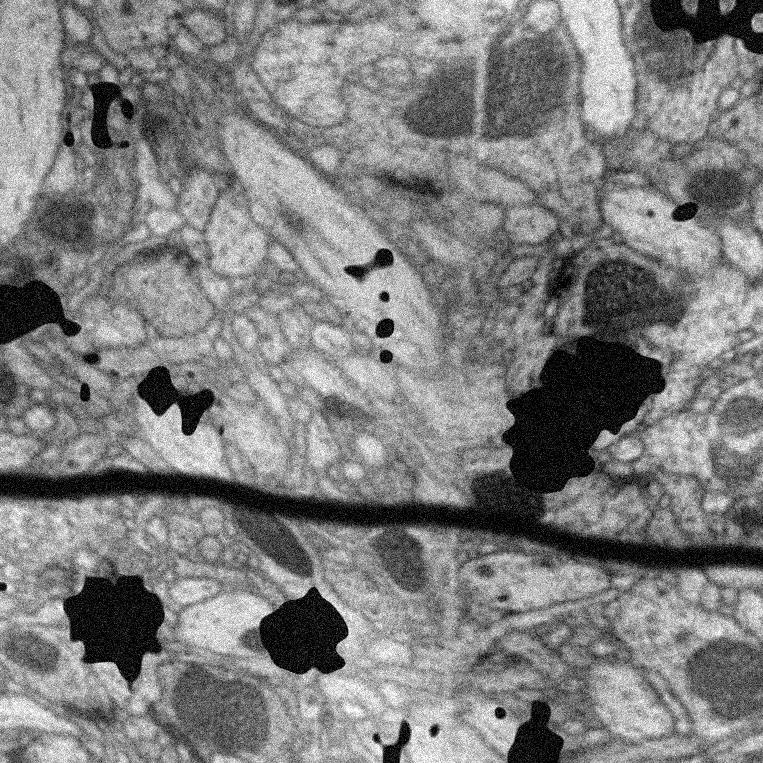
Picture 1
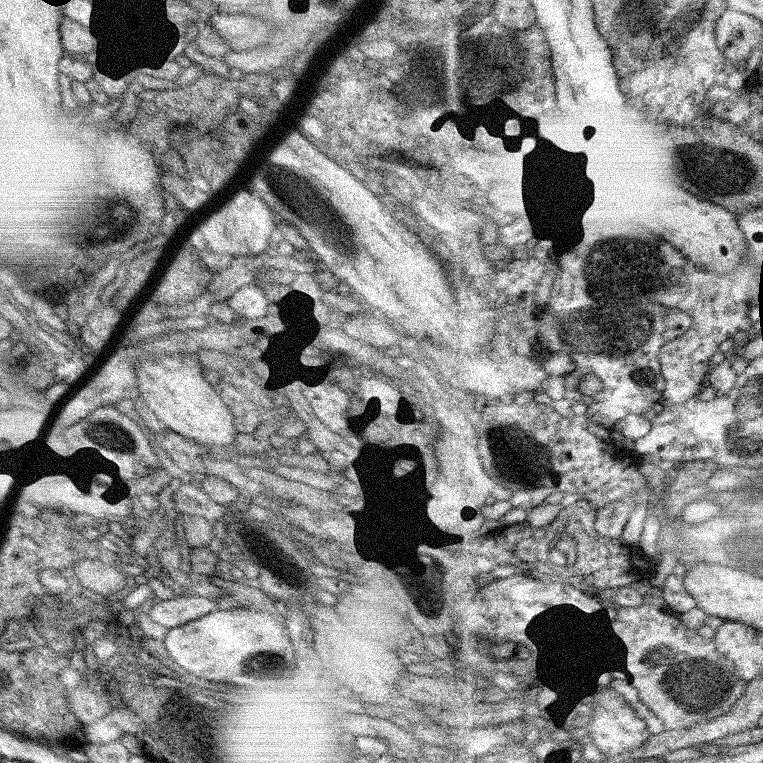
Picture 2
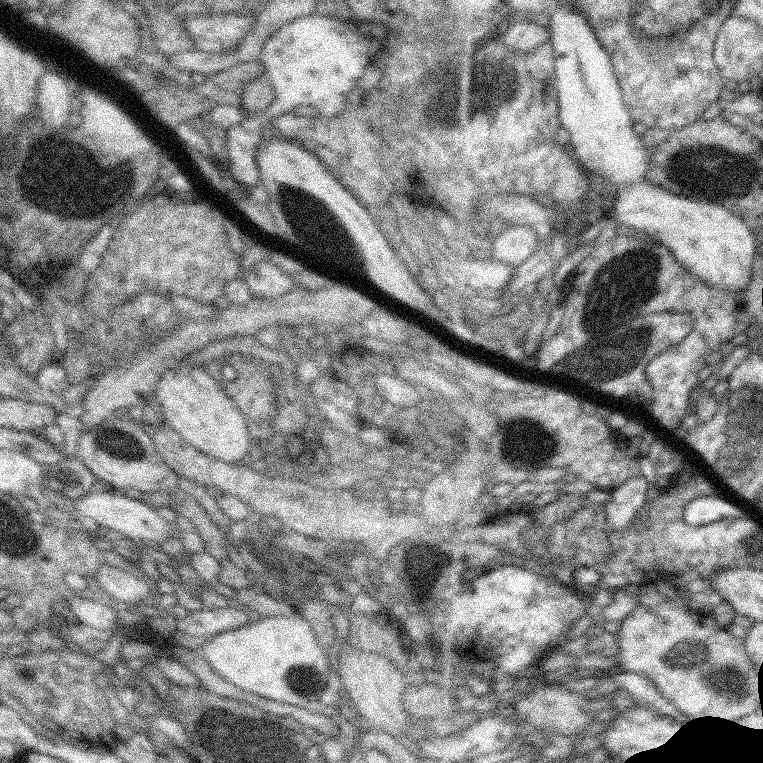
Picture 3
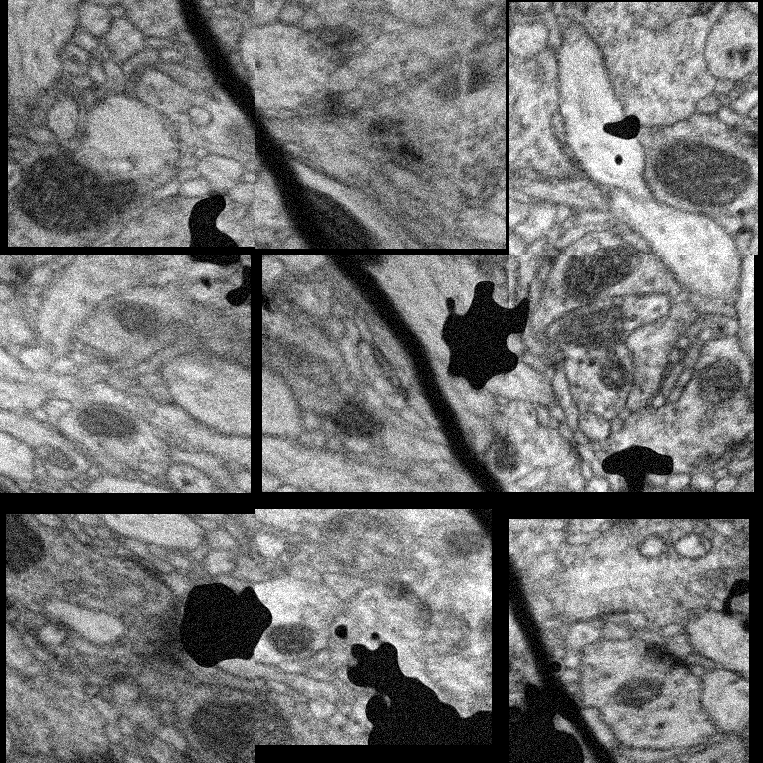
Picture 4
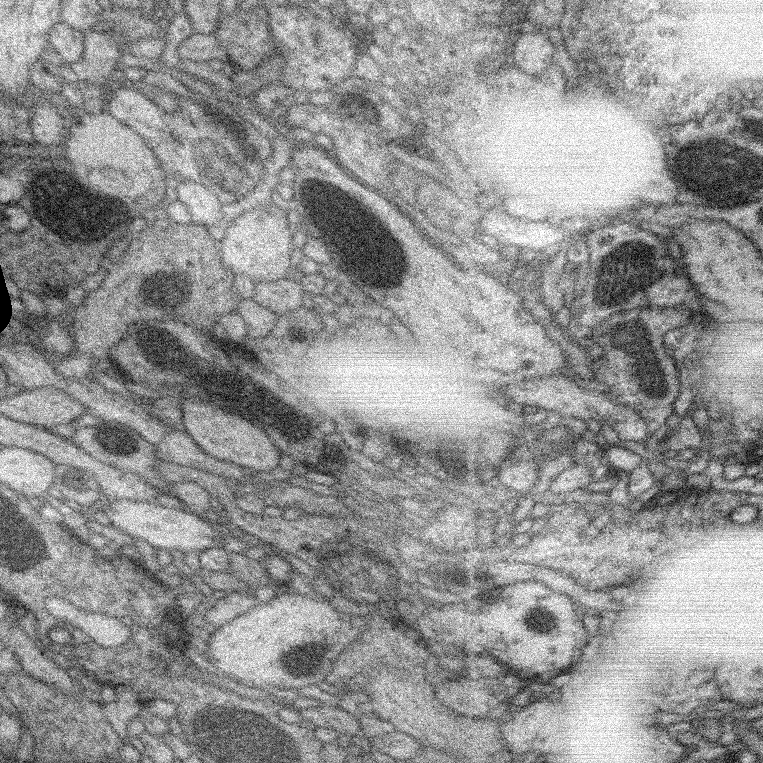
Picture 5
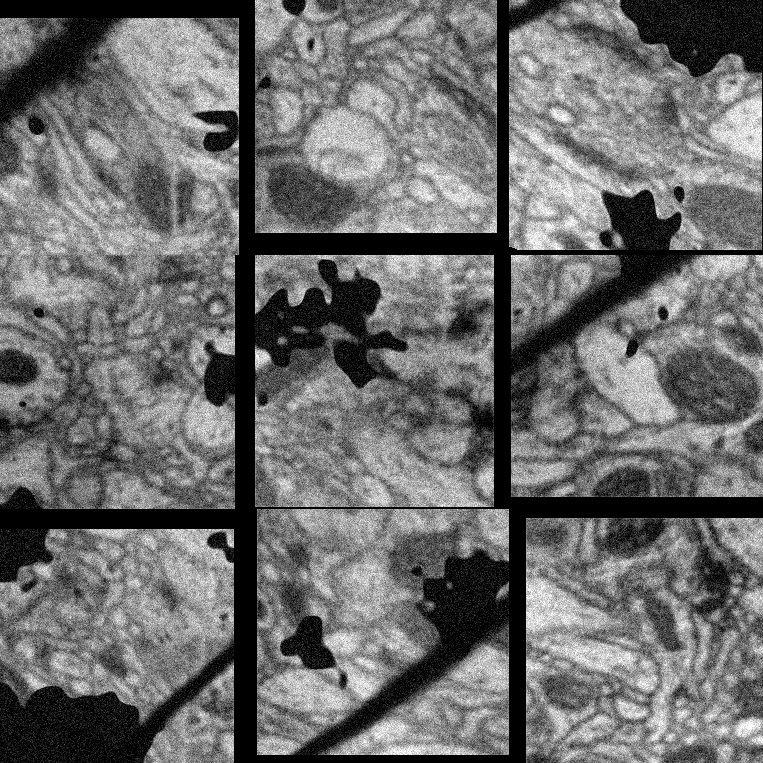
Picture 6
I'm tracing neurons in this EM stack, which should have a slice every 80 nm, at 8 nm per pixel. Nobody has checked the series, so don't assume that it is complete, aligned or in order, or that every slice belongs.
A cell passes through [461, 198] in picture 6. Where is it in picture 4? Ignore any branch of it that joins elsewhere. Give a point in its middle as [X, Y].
[219, 170]

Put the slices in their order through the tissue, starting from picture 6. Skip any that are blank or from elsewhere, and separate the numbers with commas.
6, 5, 4, 3, 2, 1

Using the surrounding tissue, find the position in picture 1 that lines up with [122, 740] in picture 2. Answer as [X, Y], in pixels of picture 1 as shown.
[150, 712]

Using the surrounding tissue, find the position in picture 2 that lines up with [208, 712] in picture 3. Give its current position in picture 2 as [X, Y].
[172, 702]

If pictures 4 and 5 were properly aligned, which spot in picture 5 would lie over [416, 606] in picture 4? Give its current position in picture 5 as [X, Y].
[412, 633]

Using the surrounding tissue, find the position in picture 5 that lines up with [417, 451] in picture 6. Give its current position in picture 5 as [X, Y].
[453, 706]

